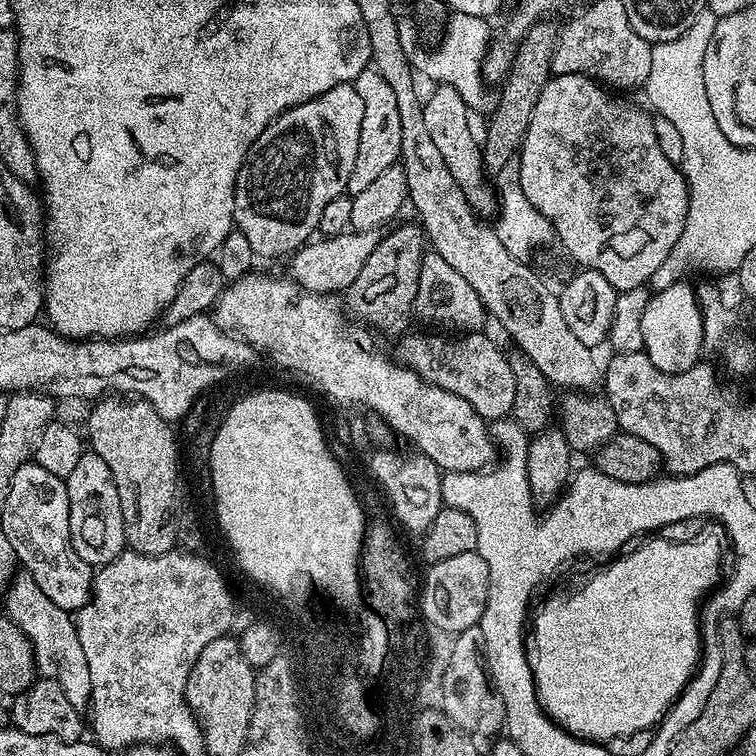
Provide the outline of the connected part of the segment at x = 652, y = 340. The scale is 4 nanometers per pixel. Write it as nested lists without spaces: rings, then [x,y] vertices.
[[[673,282],[653,291],[642,314],[644,351],[654,366],[663,372],[689,372],[701,363],[700,348],[704,343],[704,316],[700,312],[700,297],[695,287]]]

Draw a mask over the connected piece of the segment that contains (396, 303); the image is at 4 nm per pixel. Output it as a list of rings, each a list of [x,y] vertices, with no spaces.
[[[404,224],[393,232],[385,231],[381,235],[380,243],[366,258],[358,278],[354,278],[354,282],[346,290],[348,308],[353,316],[351,319],[377,333],[407,333],[412,316],[414,320],[420,261],[426,252],[426,237],[423,231],[413,224]]]

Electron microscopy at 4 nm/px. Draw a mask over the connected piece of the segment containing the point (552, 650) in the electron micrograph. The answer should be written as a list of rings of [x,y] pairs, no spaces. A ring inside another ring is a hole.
[[[708,532],[704,540],[696,540],[696,544],[648,544],[648,548],[640,548],[636,556],[628,556],[624,564],[616,564],[612,572],[604,572],[600,580],[592,580],[580,596],[572,596],[572,600],[556,600],[556,604],[548,604],[544,608],[544,616],[536,620],[536,640],[532,640],[532,668],[536,668],[536,680],[540,680],[540,696],[544,696],[544,704],[568,724],[568,728],[576,728],[576,732],[588,732],[588,736],[612,736],[612,732],[632,732],[632,728],[640,728],[640,724],[648,724],[648,720],[656,720],[660,716],[660,708],[668,704],[668,696],[680,688],[680,680],[688,676],[688,668],[692,668],[692,656],[696,656],[696,624],[692,624],[692,596],[700,596],[708,584],[712,584],[712,576],[716,576],[716,532]]]

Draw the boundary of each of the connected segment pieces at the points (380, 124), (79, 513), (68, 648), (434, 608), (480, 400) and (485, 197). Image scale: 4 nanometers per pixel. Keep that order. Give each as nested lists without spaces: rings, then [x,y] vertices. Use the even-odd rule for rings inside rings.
[[[361,67],[356,75],[355,86],[358,98],[362,98],[362,130],[358,134],[358,154],[354,158],[354,170],[348,180],[347,191],[355,194],[366,190],[382,170],[393,167],[400,160],[402,142],[402,122],[398,114],[398,98],[386,79],[379,75],[375,67]]]
[[[86,450],[78,458],[78,466],[66,477],[70,498],[70,538],[80,558],[93,566],[103,566],[125,551],[122,506],[116,489],[116,479],[110,474],[110,466],[102,462],[96,452]]]
[[[20,574],[8,586],[8,592],[2,598],[3,615],[9,616],[26,634],[30,646],[34,650],[37,673],[43,679],[58,682],[66,693],[66,699],[75,708],[87,709],[92,703],[90,690],[90,666],[86,663],[86,654],[82,651],[82,642],[78,642],[78,630],[75,619],[62,606],[54,606],[46,594],[27,574]]]
[[[479,552],[458,554],[455,558],[442,558],[427,565],[428,573],[424,576],[424,589],[420,592],[418,608],[436,628],[444,632],[459,634],[468,628],[479,625],[482,614],[486,610],[488,583],[490,574],[488,567]]]
[[[415,330],[401,335],[399,363],[417,372],[426,383],[464,398],[474,406],[478,415],[507,417],[514,406],[516,383],[505,349],[500,349],[490,337],[480,336],[484,334],[476,330],[467,334],[444,335],[448,336],[431,336],[428,332]]]
[[[436,84],[433,89],[433,92],[423,101],[426,131],[429,132],[430,139],[434,141],[434,146],[438,146],[442,159],[446,161],[446,166],[450,166],[450,174],[454,174],[454,178],[473,212],[477,214],[495,213],[498,208],[497,193],[484,170],[481,141],[472,133],[471,118],[473,119],[473,117],[470,115],[469,106],[466,102],[462,102],[462,94],[458,94],[458,90],[454,90],[454,86]]]

